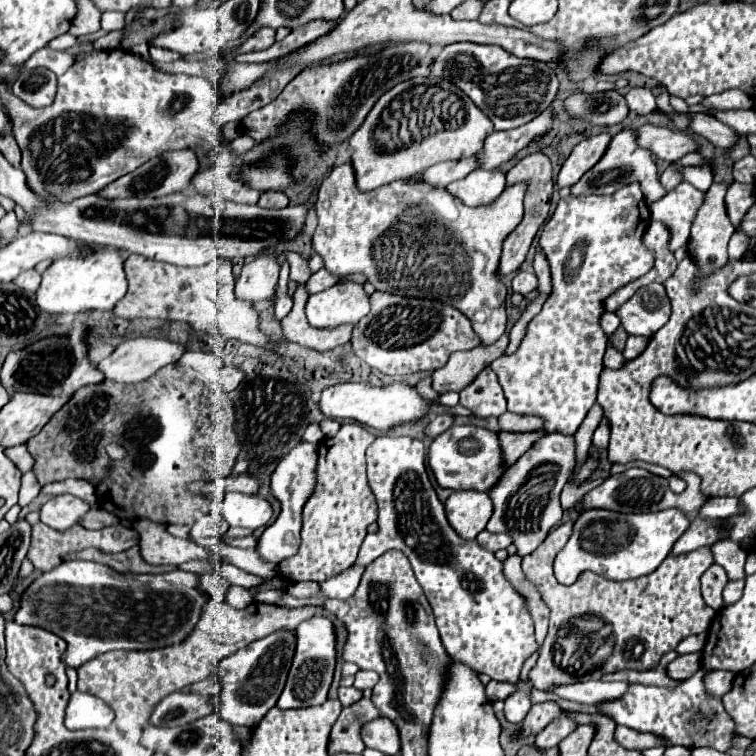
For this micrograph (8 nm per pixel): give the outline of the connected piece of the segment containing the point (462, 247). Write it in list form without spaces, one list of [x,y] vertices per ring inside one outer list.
[[[348,161],[334,167],[318,189],[318,227],[314,231],[312,245],[314,251],[324,259],[324,265],[330,273],[364,273],[378,291],[442,299],[442,303],[454,305],[472,321],[472,327],[480,335],[482,343],[490,345],[506,331],[508,289],[502,283],[502,277],[498,277],[498,261],[502,253],[502,241],[522,221],[524,193],[526,183],[516,183],[488,207],[466,207],[444,187],[422,185],[418,177],[412,177],[408,181],[392,181],[390,185],[378,187],[370,193],[362,193],[356,187],[354,167]]]

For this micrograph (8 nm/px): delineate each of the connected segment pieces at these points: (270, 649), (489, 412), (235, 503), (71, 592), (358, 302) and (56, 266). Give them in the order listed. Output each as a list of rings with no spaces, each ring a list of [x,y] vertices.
[[[280,629],[278,633],[270,633],[264,639],[250,643],[248,647],[240,649],[238,653],[226,657],[218,665],[218,683],[222,685],[220,691],[220,719],[230,721],[232,725],[246,725],[254,727],[262,717],[276,705],[296,649],[294,631]]]
[[[489,367],[480,372],[468,389],[460,391],[460,405],[474,411],[478,417],[500,417],[506,413],[506,399],[497,375]]]
[[[228,493],[222,503],[222,515],[232,527],[238,525],[254,531],[258,527],[264,527],[270,521],[272,513],[272,505],[260,495]]]
[[[66,561],[58,567],[42,573],[34,583],[30,583],[20,595],[14,621],[18,625],[42,627],[66,641],[66,651],[62,661],[66,667],[78,669],[86,661],[114,649],[158,649],[184,641],[196,627],[206,595],[198,589],[198,575],[186,571],[170,571],[162,575],[134,575],[118,573],[106,565],[94,561]]]
[[[342,281],[334,287],[310,295],[306,303],[306,317],[312,327],[338,327],[342,323],[356,325],[370,311],[368,293],[364,285]]]
[[[94,249],[94,253],[86,253],[86,257],[64,257],[62,261],[54,261],[42,275],[36,293],[38,305],[48,313],[114,309],[126,293],[124,261],[126,257],[116,249]]]

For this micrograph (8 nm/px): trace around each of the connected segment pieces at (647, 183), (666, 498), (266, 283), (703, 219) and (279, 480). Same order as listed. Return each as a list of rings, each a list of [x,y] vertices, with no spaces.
[[[622,129],[612,139],[606,155],[576,185],[572,185],[572,195],[590,195],[590,193],[610,195],[610,193],[616,193],[618,189],[622,189],[622,185],[630,185],[634,181],[638,181],[648,205],[652,205],[654,201],[658,201],[666,195],[666,189],[660,185],[660,179],[656,175],[656,165],[652,161],[650,151],[638,145],[638,129]]]
[[[628,469],[620,475],[612,475],[608,477],[600,487],[592,489],[590,493],[584,495],[584,507],[586,509],[610,509],[610,511],[620,511],[620,513],[650,513],[650,511],[664,511],[670,507],[678,507],[688,515],[698,515],[700,507],[706,503],[708,497],[700,495],[700,487],[696,489],[696,493],[686,491],[686,493],[672,493],[668,487],[668,479],[662,479],[658,475],[652,475],[646,469]]]
[[[260,253],[258,257],[244,263],[240,277],[236,279],[236,293],[240,299],[252,303],[268,301],[276,293],[280,263],[274,253]]]
[[[714,183],[706,191],[706,197],[704,197],[700,209],[696,211],[694,221],[692,221],[692,233],[690,233],[690,241],[688,241],[688,253],[696,259],[696,263],[702,269],[702,273],[710,273],[714,269],[720,269],[728,261],[726,247],[728,247],[728,241],[730,241],[730,235],[734,233],[734,227],[730,225],[730,219],[726,215],[726,207],[724,207],[726,189],[728,189],[726,183]]]
[[[298,443],[290,451],[290,455],[286,455],[278,463],[278,467],[272,475],[272,493],[282,503],[282,511],[280,511],[278,519],[270,527],[266,527],[266,531],[262,533],[262,537],[258,541],[258,551],[260,551],[264,561],[278,565],[286,557],[292,557],[298,551],[300,527],[302,527],[302,509],[304,509],[304,503],[310,499],[310,493],[314,491],[314,465],[316,465],[316,461],[318,461],[316,445]]]

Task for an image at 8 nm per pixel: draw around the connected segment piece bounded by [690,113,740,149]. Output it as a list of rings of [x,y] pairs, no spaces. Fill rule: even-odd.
[[[694,113],[694,115],[690,115],[690,117],[692,117],[690,129],[692,129],[696,135],[702,135],[702,137],[706,137],[708,141],[712,141],[718,149],[730,149],[730,147],[734,147],[734,141],[738,141],[738,137],[740,137],[732,127],[720,123],[718,119],[714,119],[714,117],[710,117],[710,115]]]

